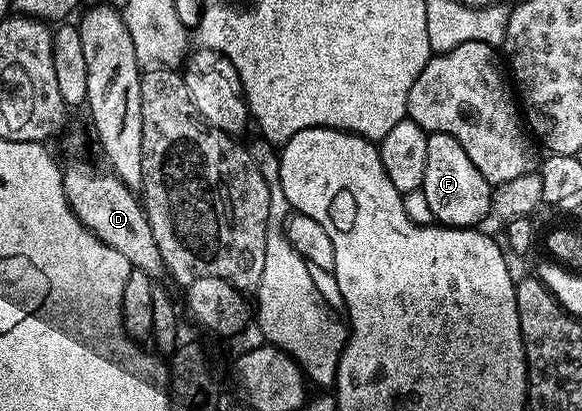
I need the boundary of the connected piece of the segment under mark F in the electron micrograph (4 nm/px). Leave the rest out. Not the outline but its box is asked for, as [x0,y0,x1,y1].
[421,134,493,228]

